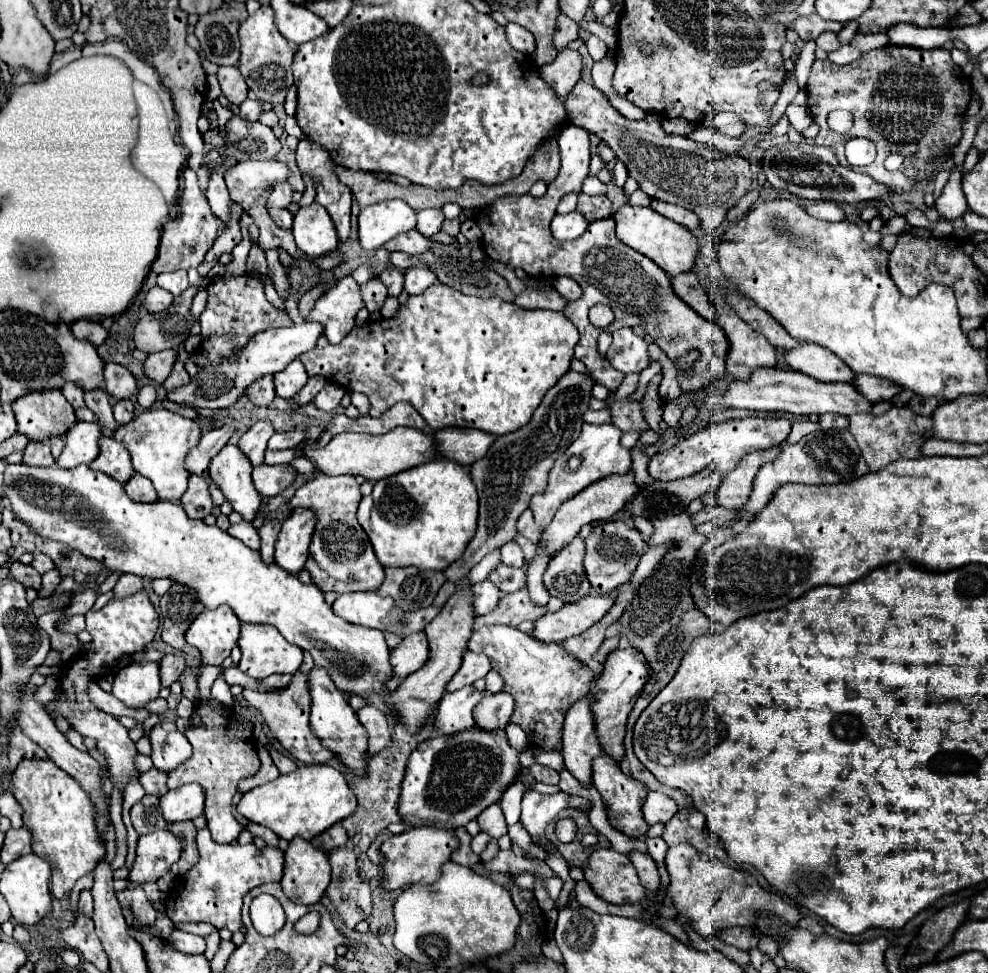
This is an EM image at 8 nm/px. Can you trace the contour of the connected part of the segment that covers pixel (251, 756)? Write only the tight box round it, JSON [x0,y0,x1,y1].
[168,701,260,845]

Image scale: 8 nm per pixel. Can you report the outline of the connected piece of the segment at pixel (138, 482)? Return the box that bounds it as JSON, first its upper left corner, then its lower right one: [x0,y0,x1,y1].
[124,473,158,503]

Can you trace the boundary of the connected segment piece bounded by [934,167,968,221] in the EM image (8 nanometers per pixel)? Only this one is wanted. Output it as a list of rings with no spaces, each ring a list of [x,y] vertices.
[[[954,167],[954,173],[950,175],[950,181],[948,181],[946,189],[934,201],[936,211],[946,221],[960,221],[964,217],[964,213],[968,211],[968,205],[966,205],[964,193],[962,193],[962,185],[958,183],[958,179],[962,179],[960,167]]]

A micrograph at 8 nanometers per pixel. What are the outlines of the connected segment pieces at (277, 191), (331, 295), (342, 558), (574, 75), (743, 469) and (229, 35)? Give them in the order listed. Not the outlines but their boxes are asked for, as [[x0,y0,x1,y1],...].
[[268,183,294,209],[306,275,366,343],[288,475,384,595],[540,47,582,99],[704,447,780,509],[196,1,248,65]]

